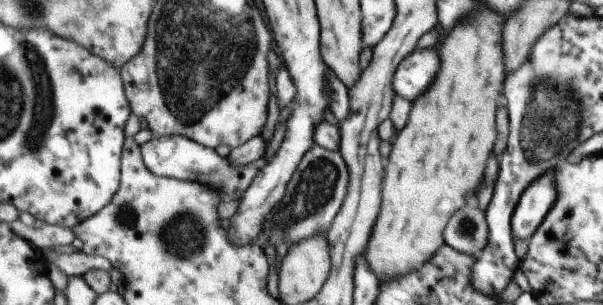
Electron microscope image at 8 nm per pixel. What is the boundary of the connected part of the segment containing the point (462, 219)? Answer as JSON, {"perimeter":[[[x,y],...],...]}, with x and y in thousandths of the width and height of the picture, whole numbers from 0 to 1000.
{"perimeter":[[[791,669],[761,685],[748,711],[738,757],[738,787],[763,830],[791,836],[811,800],[813,744],[804,692]]]}

